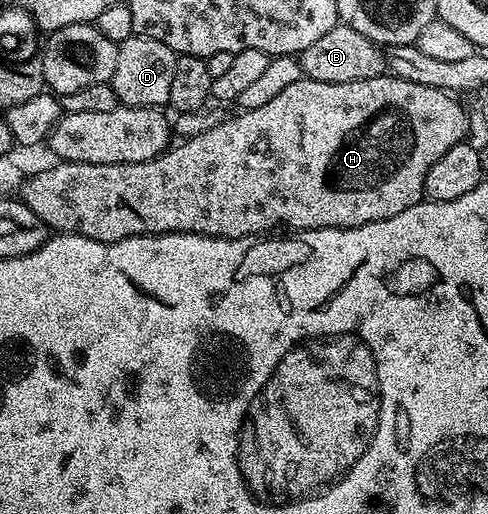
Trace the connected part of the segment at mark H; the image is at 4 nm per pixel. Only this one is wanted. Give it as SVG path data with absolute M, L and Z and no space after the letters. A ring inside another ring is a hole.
M389 73L379 78L356 80L344 84L324 84L303 76L296 84L284 88L268 104L260 108L243 110L235 113L235 118L224 118L212 128L196 136L171 145L162 154L147 162L132 164L84 164L83 162L55 161L55 166L42 170L25 179L20 187L21 201L26 203L36 216L51 231L63 234L83 234L97 242L119 242L137 234L203 234L213 238L253 238L265 235L273 226L287 226L287 231L315 230L316 228L356 228L360 224L372 224L376 220L388 220L388 216L397 216L404 208L423 201L426 189L424 180L428 168L448 152L466 135L466 114L457 97L447 94L440 88L428 88L428 84L412 84L412 80L395 78Z

